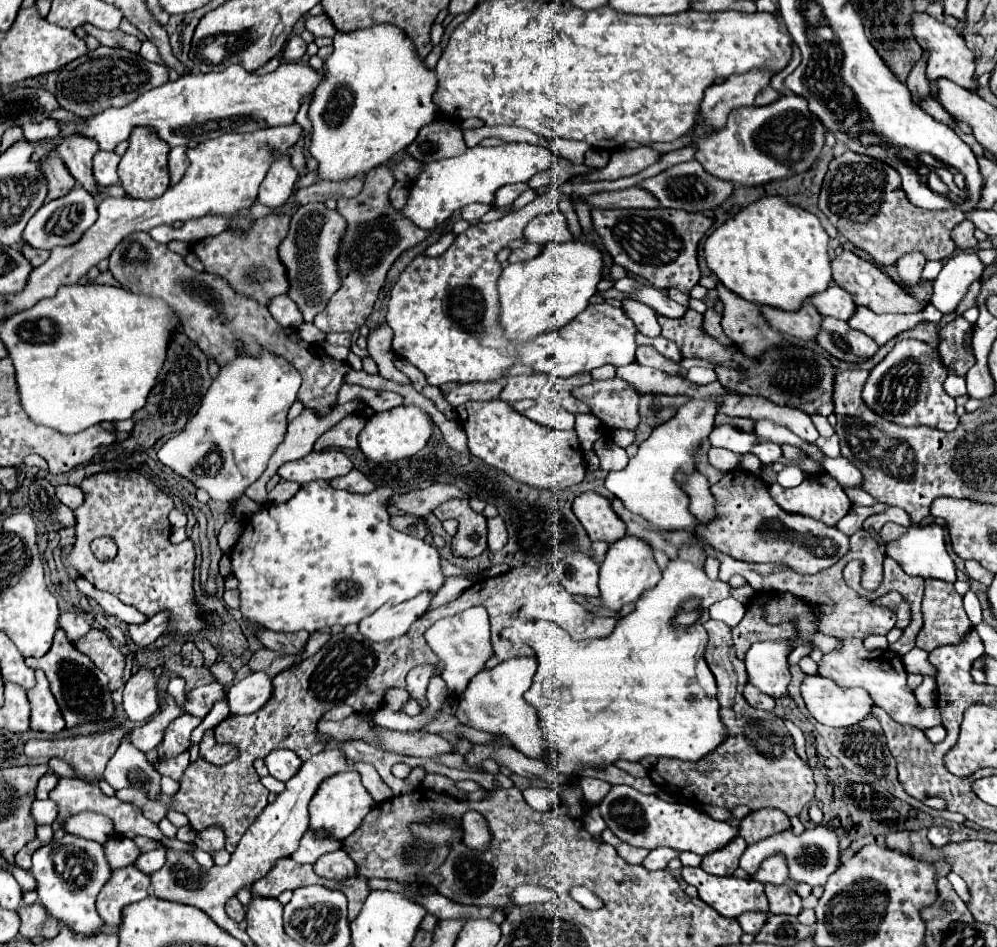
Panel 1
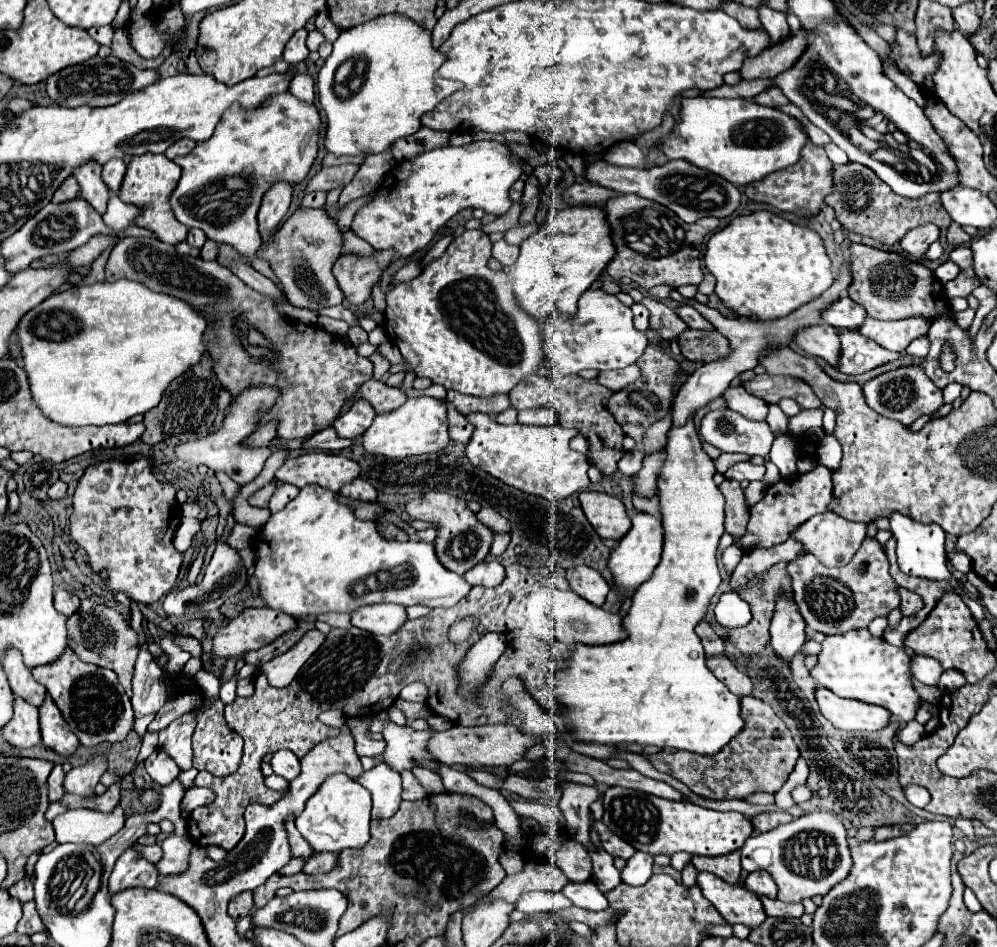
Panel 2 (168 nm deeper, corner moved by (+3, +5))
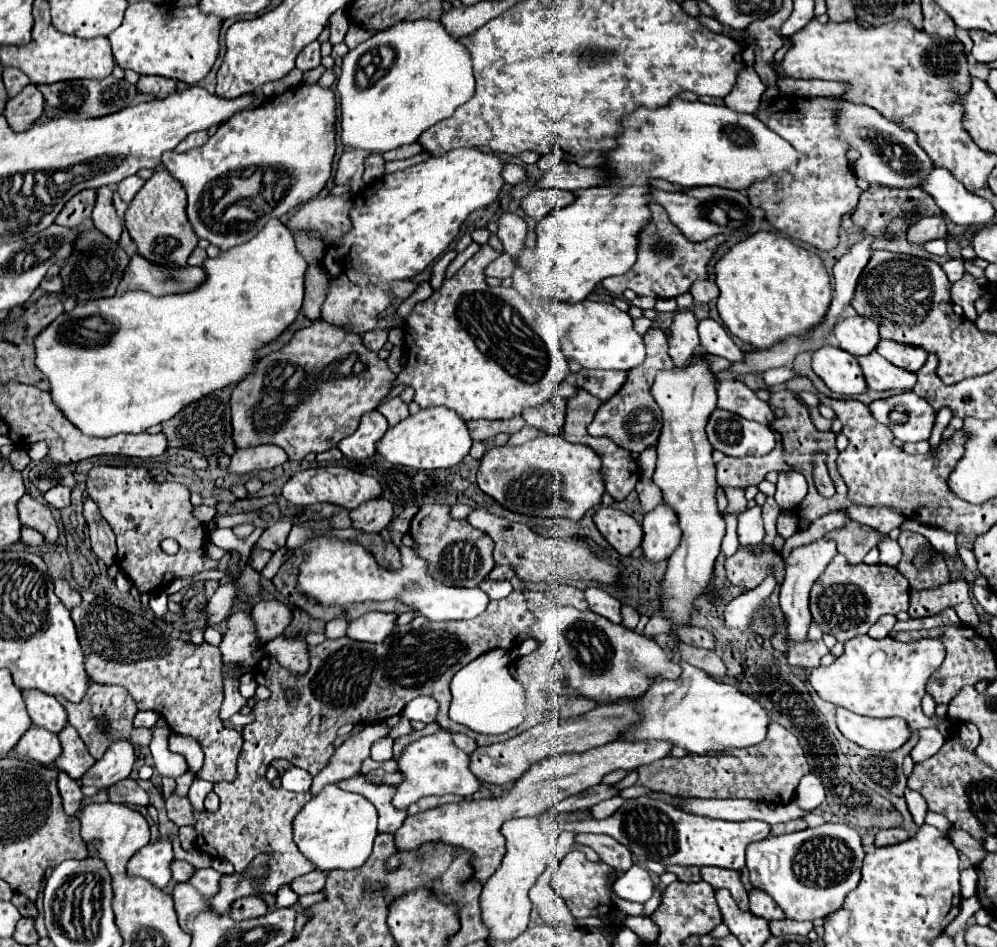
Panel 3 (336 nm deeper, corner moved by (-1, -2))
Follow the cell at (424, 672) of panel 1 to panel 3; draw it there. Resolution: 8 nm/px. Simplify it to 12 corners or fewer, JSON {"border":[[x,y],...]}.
{"border":[[417,697],[407,703],[407,719],[433,723],[439,705],[435,699]]}

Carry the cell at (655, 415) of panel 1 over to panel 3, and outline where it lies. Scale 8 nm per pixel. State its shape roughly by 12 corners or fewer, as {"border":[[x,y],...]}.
{"border":[[663,329],[643,335],[645,363],[601,405],[589,435],[641,453],[663,419],[651,395],[675,367]]}

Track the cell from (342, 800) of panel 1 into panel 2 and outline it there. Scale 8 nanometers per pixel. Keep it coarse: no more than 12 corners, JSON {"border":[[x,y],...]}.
{"border":[[329,776],[295,824],[315,852],[363,848],[371,792]]}

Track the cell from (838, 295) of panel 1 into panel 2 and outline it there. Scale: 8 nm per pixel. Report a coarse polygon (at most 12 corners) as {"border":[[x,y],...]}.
{"border":[[845,294],[823,312],[833,328],[859,330],[865,308]]}

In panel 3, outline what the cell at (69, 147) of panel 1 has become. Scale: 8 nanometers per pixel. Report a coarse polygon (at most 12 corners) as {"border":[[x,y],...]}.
{"border":[[99,187],[91,215],[103,235],[117,241],[121,221],[113,209],[113,191]]}

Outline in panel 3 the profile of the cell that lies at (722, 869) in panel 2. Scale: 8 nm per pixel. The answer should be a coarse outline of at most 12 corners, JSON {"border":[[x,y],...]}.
{"border":[[701,867],[701,877],[715,889],[729,889],[741,911],[749,911],[741,873]]}

